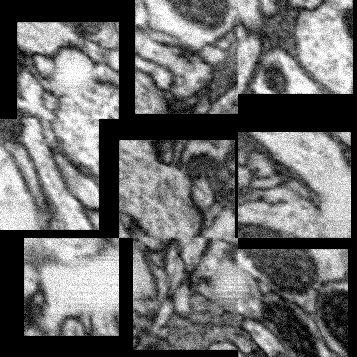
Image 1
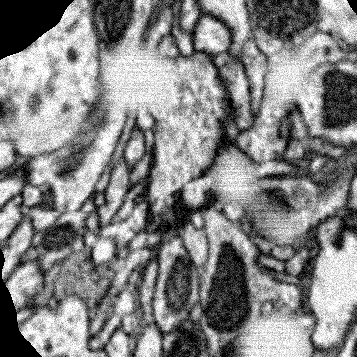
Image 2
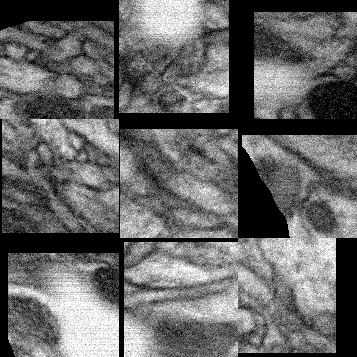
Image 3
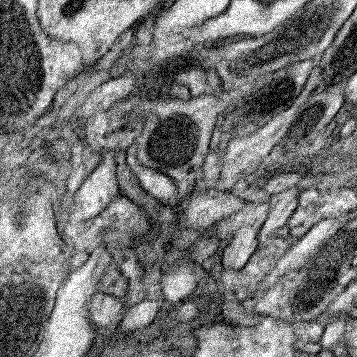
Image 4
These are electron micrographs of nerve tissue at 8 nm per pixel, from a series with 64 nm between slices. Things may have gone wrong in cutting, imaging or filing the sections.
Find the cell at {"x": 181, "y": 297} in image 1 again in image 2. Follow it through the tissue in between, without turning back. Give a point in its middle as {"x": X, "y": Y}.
{"x": 101, "y": 254}

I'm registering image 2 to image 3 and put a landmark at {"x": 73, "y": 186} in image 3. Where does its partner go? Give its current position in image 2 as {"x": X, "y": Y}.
{"x": 161, "y": 205}

